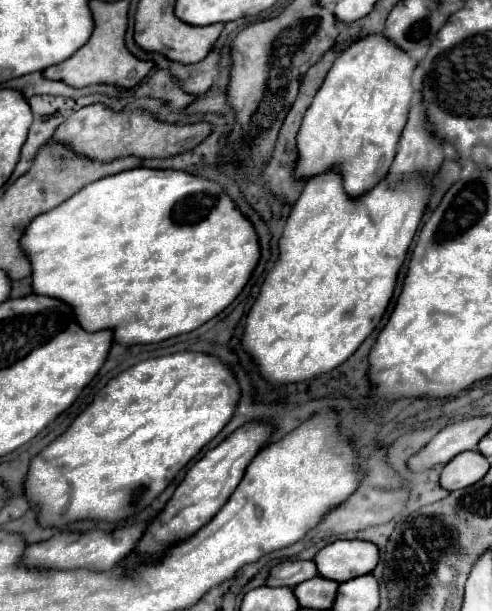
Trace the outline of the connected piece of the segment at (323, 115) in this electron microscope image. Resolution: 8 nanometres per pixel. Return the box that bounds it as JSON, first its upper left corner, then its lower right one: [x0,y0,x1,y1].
[296,34,416,196]

